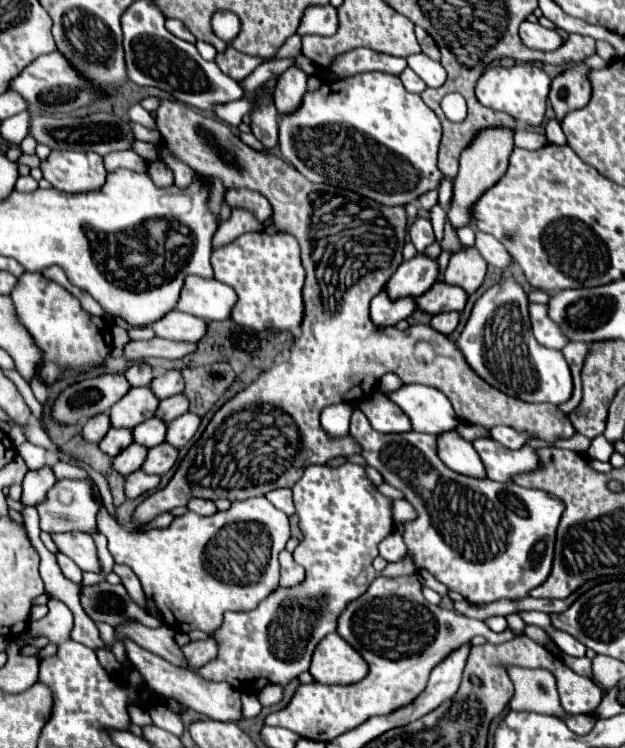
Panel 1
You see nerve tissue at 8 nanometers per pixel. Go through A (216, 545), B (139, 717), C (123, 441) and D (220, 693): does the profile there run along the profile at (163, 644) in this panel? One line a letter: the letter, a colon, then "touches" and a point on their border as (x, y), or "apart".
A: touches (169, 626)
B: apart
C: apart
D: touches (155, 654)

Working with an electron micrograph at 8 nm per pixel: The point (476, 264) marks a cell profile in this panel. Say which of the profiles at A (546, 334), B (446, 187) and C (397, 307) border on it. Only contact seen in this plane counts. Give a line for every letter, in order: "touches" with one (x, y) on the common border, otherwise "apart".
A: apart
B: apart
C: apart

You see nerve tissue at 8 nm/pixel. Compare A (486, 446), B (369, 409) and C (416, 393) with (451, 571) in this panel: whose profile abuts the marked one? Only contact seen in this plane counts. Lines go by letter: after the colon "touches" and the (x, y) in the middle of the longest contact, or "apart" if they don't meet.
A: touches (498, 481)
B: touches (377, 430)
C: touches (424, 432)

